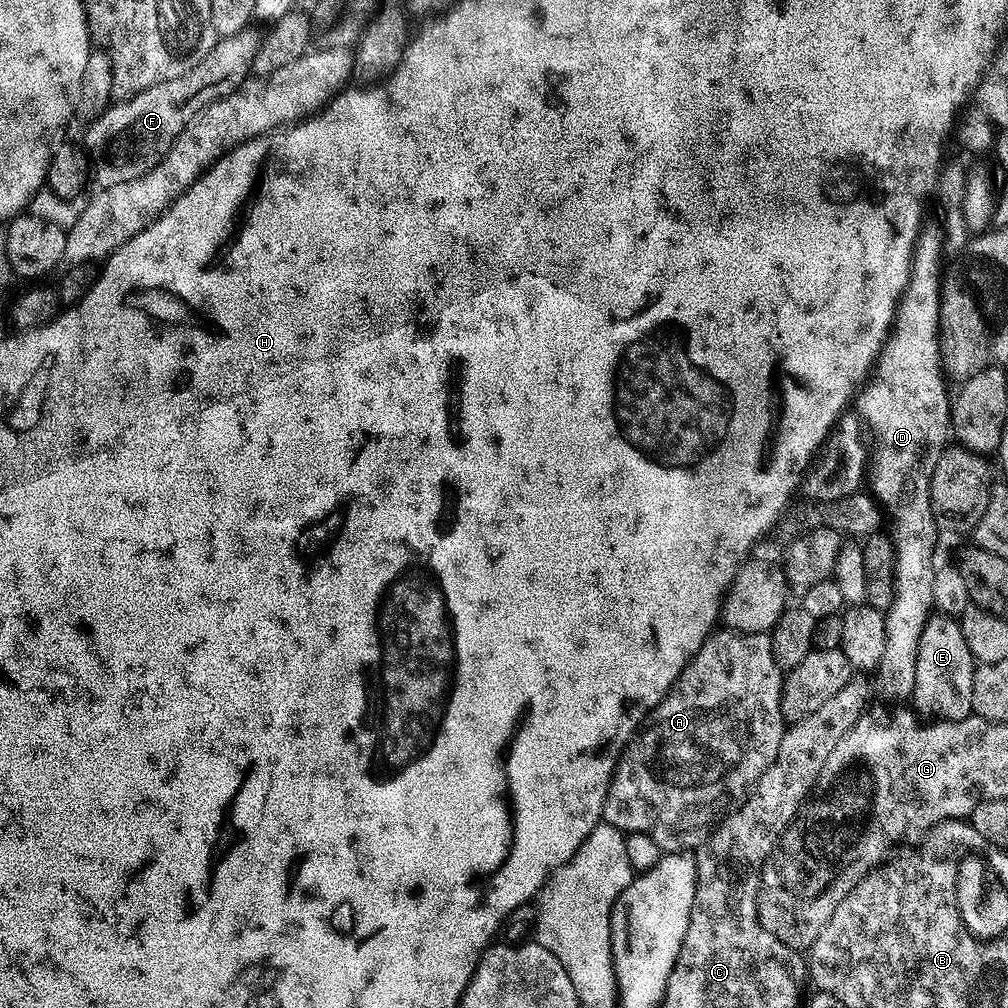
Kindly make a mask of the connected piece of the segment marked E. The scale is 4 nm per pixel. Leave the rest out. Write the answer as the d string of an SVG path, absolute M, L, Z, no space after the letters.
M929 615L928 625L922 630L922 638L918 642L918 666L914 670L911 707L921 717L936 720L961 720L973 715L972 691L976 666L970 646L966 646L966 638L962 638L959 619Z

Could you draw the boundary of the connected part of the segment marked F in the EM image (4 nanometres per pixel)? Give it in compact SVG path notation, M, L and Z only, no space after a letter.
M245 30L217 39L216 45L186 74L178 78L170 78L170 82L158 82L146 90L139 92L137 96L131 96L129 100L113 103L96 120L87 125L88 133L84 136L83 147L90 157L91 167L94 169L94 180L100 188L118 186L118 182L131 182L142 174L146 174L154 166L158 166L160 159L170 150L172 143L182 134L182 130L198 113L220 100L223 96L229 96L234 89L240 87L245 80L249 79L253 71L252 63L260 50L261 37L255 36L252 30Z

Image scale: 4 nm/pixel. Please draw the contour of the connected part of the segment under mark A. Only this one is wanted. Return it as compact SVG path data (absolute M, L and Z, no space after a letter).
M716 630L704 641L692 656L688 657L688 664L681 670L672 689L658 702L656 708L648 713L643 724L632 733L623 752L616 757L616 769L612 774L612 781L608 786L608 793L604 799L603 823L620 829L621 832L642 832L649 835L660 848L661 853L687 852L695 850L704 843L708 833L716 827L718 821L729 810L741 805L749 799L752 787L762 778L762 774L774 762L778 754L778 746L784 737L786 727L782 718L780 705L780 685L782 683L782 669L776 664L772 653L771 635L763 632L739 633L731 630Z

